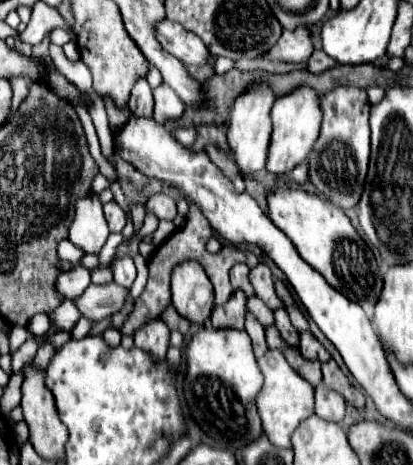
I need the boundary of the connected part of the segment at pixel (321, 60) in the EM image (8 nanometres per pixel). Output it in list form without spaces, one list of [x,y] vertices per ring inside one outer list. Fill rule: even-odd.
[[[316,41],[314,53],[312,53],[310,59],[308,59],[308,69],[310,69],[312,73],[320,73],[320,71],[330,69],[330,67],[334,67],[334,61],[332,61],[332,59],[318,47],[318,41]]]

